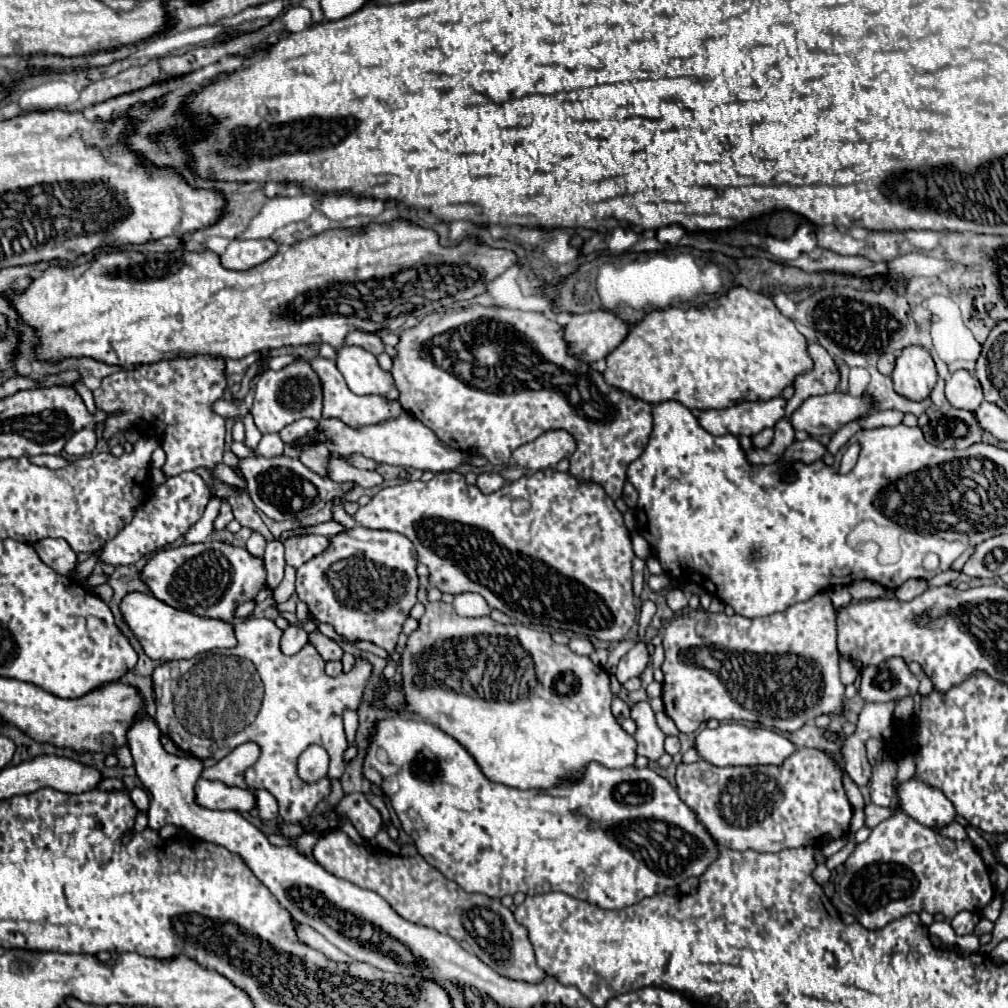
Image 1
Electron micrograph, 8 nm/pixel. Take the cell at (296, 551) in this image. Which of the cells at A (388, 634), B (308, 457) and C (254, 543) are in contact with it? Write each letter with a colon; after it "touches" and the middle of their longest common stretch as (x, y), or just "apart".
A: touches (315, 555)
B: apart
C: apart

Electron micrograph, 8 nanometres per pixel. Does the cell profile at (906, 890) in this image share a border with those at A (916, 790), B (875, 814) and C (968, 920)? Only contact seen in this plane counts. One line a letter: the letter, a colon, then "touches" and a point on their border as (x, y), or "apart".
A: touches (915, 819)
B: touches (885, 819)
C: touches (965, 910)

